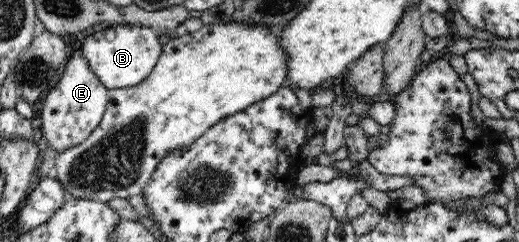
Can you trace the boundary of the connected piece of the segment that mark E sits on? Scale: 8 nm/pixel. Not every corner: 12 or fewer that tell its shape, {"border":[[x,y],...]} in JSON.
{"border":[[81,49],[43,100],[51,149],[81,145],[99,127],[109,89]]}

